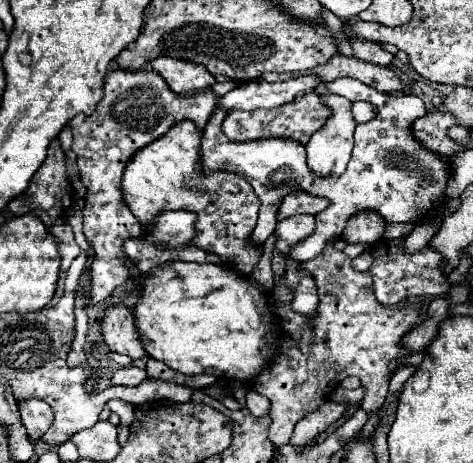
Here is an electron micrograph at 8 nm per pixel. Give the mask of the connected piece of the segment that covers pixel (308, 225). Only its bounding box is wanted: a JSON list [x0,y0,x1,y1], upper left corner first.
[276,216,314,254]

